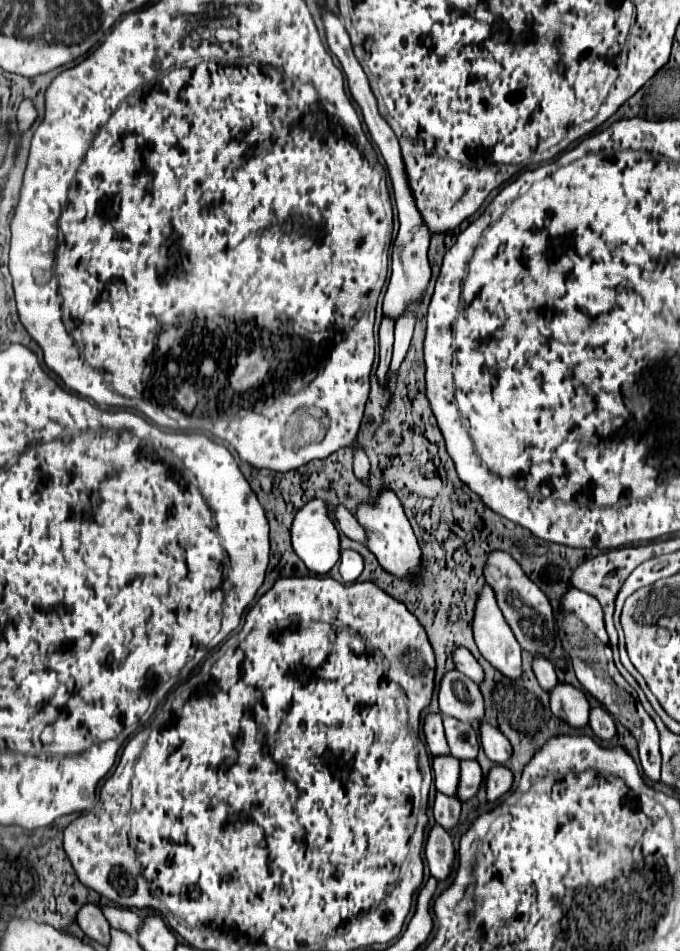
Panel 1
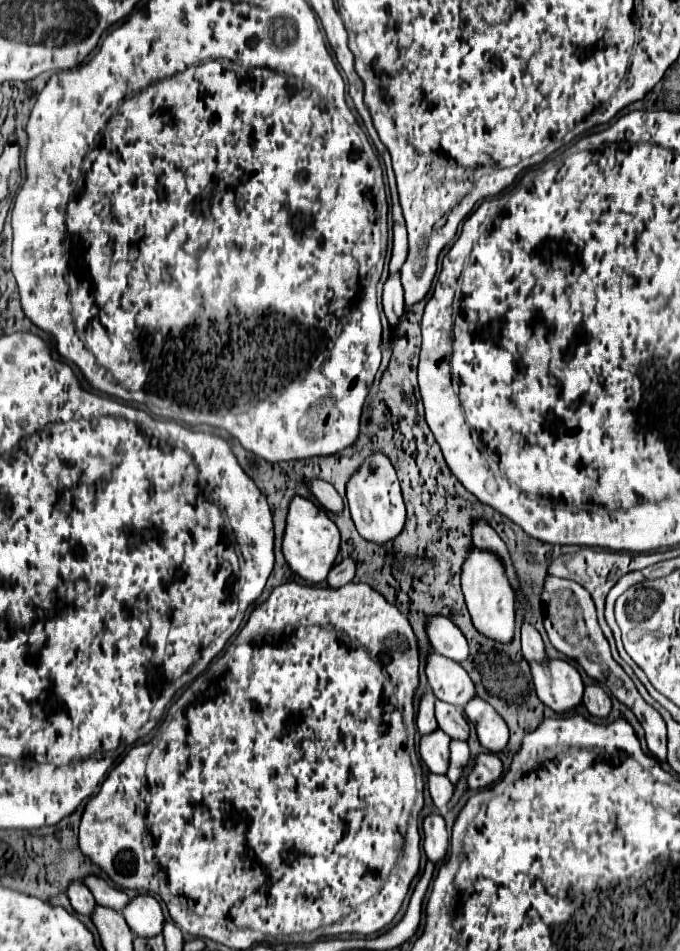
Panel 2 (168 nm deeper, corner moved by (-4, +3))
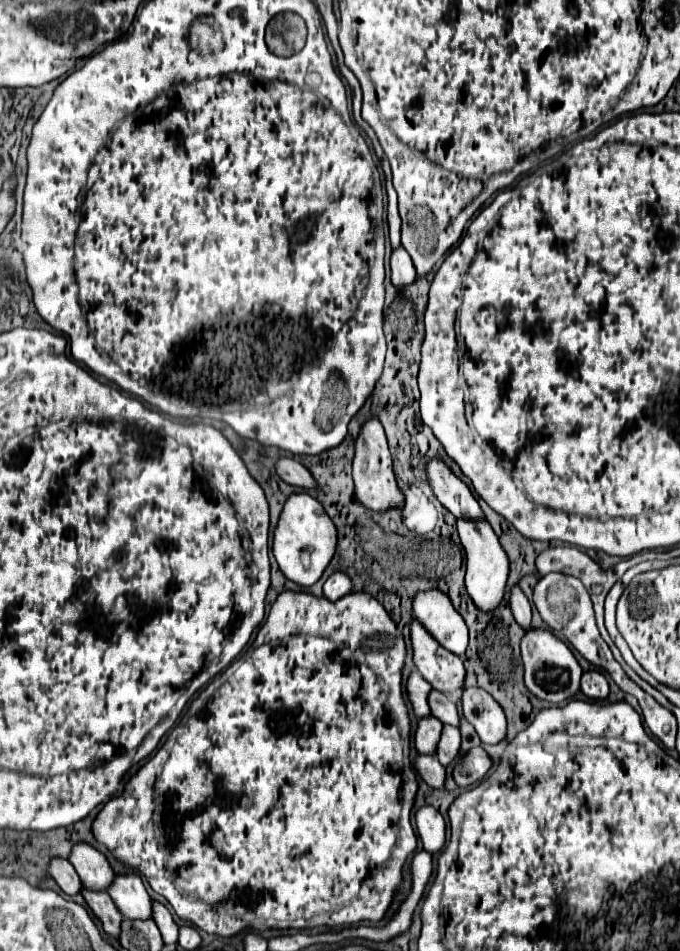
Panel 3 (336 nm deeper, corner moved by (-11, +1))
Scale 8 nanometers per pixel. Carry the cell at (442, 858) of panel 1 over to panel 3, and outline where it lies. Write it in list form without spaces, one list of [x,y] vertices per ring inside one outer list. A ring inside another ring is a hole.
[[[421,806],[415,814],[415,824],[427,852],[439,852],[445,846],[445,820],[433,806]]]

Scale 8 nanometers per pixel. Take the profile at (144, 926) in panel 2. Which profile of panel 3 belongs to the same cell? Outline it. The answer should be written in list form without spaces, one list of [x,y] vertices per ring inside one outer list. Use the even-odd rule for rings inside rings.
[[[117,874],[107,892],[125,918],[151,918],[151,898],[137,874]]]

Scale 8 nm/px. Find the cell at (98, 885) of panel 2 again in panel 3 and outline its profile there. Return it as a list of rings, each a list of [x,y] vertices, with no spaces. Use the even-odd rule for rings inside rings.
[[[77,842],[69,854],[69,862],[77,870],[81,882],[91,890],[107,890],[109,882],[113,882],[113,868],[107,858],[89,846],[87,842]]]

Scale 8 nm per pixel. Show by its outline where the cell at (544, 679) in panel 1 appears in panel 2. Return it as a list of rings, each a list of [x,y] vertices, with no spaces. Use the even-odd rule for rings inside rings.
[[[532,624],[522,626],[522,654],[528,662],[546,662],[546,648],[542,636]]]

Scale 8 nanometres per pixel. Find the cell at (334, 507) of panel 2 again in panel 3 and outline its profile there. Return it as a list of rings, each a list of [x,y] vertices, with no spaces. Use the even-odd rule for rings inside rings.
[[[279,458],[275,462],[275,472],[287,484],[295,484],[295,486],[303,486],[303,488],[313,488],[315,486],[315,480],[309,474],[309,470],[303,464],[299,464],[291,458]]]

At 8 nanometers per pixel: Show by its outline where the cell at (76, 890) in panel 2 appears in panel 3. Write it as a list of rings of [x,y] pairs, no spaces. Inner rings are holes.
[[[51,858],[49,866],[47,866],[47,872],[49,872],[49,876],[57,882],[57,886],[65,894],[79,894],[81,880],[79,880],[79,876],[73,870],[69,860],[65,860],[65,858]]]

